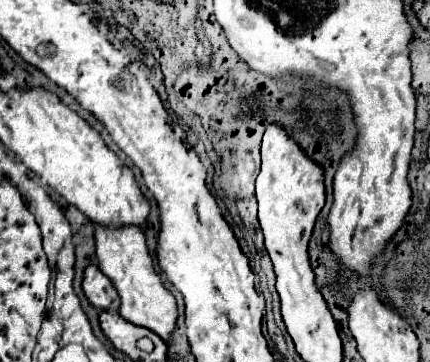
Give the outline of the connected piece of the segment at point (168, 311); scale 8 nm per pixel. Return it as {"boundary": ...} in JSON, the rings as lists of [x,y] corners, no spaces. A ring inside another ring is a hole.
{"boundary":[[[94,223],[94,243],[96,265],[104,275],[112,279],[120,295],[120,315],[134,325],[148,327],[162,339],[170,337],[176,325],[176,299],[164,289],[158,273],[154,271],[142,229],[138,225],[124,225],[116,229]]]}

